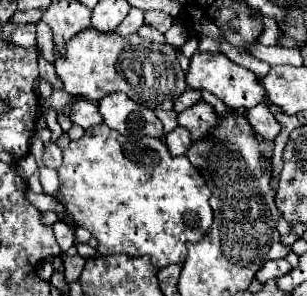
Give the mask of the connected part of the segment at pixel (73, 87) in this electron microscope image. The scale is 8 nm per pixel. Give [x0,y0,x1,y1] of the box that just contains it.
[55,28,187,112]

